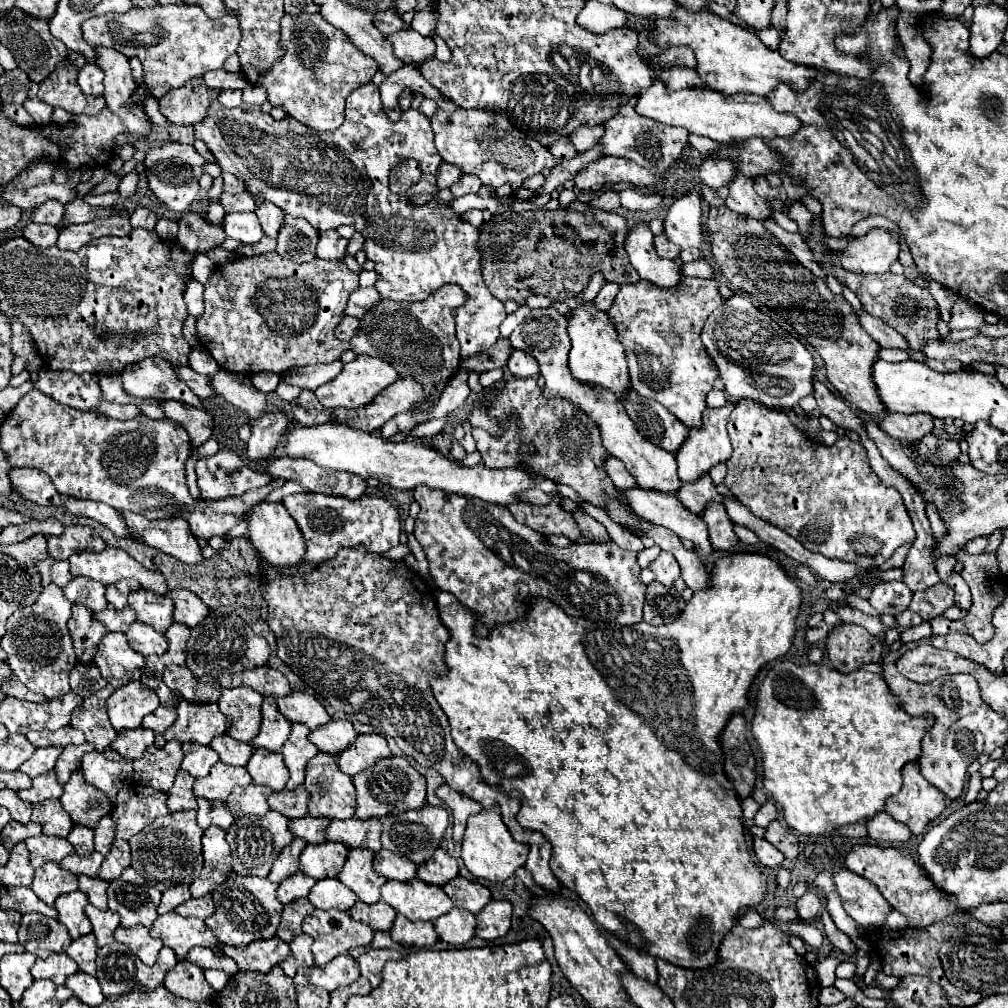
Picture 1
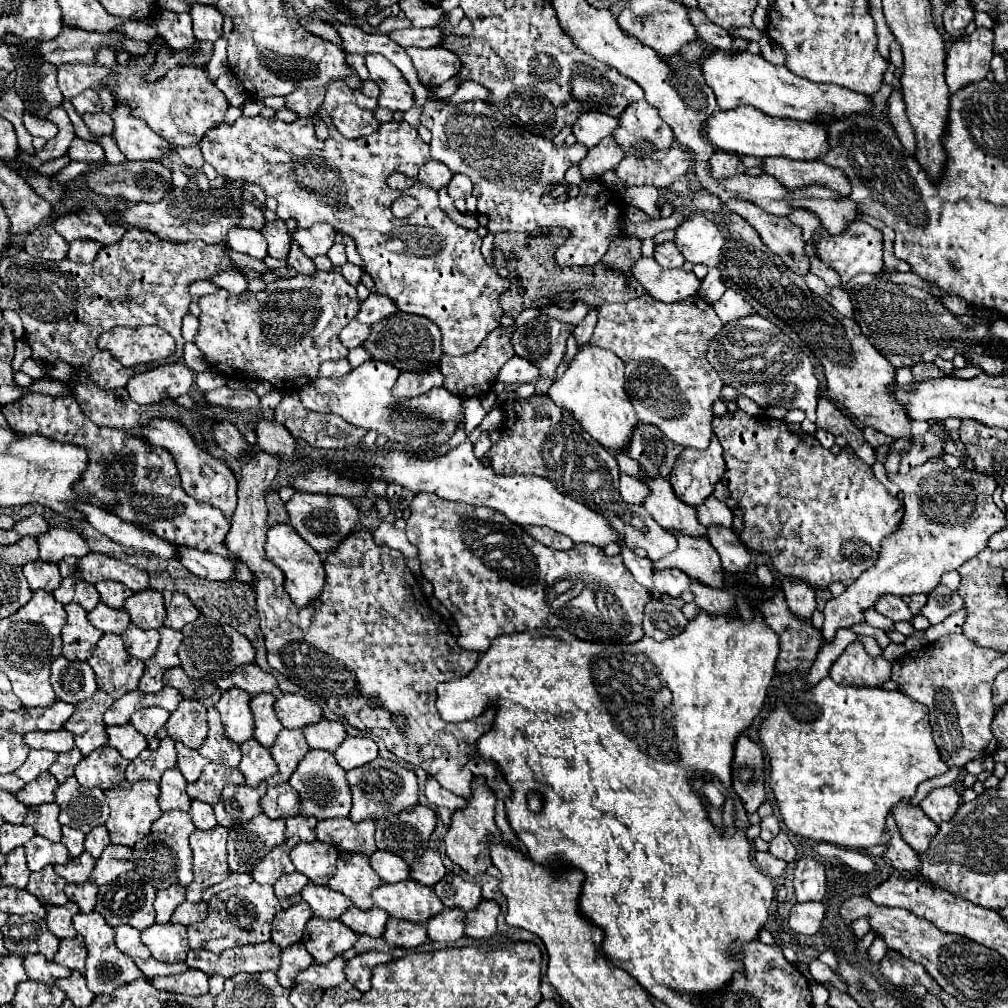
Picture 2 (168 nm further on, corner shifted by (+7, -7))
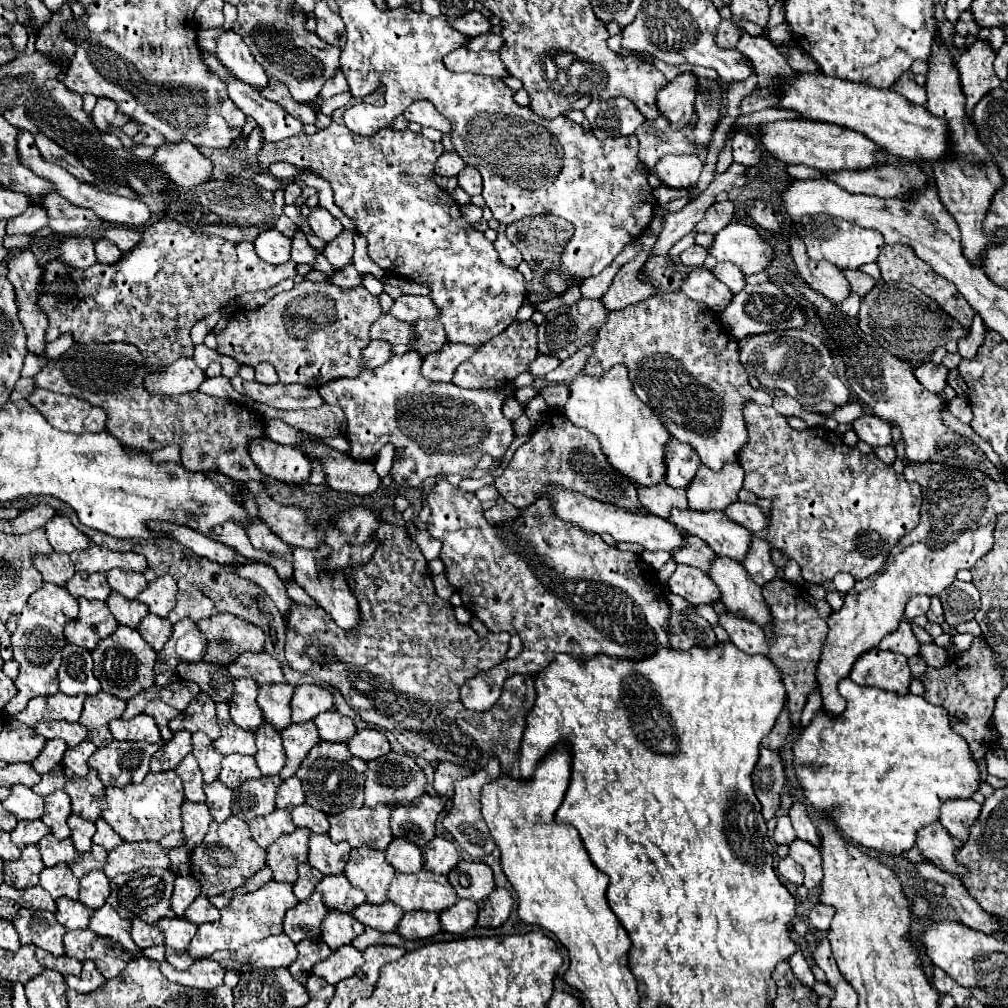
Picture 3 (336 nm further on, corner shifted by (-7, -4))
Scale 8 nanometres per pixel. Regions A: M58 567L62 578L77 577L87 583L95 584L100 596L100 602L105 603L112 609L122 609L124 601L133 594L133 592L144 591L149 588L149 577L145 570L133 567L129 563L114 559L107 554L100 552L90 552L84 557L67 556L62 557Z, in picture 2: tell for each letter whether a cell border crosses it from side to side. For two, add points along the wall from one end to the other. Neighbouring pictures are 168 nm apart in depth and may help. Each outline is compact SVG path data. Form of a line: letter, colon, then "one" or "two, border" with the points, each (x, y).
A: two, border (94, 583), (101, 579), (112, 579), (125, 584), (133, 591)

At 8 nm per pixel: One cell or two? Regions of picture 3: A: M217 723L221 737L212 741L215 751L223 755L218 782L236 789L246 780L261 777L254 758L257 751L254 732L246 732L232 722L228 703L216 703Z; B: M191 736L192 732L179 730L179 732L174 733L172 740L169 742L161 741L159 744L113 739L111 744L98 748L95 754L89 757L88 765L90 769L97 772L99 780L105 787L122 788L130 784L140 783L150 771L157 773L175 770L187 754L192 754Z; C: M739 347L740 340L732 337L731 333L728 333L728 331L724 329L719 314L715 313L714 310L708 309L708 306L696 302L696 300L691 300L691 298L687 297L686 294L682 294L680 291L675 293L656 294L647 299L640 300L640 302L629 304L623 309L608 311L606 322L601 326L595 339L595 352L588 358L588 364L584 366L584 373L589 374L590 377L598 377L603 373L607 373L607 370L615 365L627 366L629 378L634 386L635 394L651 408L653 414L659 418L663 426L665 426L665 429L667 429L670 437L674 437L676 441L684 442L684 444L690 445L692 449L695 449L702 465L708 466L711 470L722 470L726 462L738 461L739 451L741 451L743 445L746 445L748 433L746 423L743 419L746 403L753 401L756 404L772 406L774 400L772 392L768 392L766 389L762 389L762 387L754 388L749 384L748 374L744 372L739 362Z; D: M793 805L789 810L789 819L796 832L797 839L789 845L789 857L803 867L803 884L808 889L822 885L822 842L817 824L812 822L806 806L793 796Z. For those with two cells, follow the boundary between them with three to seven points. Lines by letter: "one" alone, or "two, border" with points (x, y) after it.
A: two, border (253, 756), (230, 753), (224, 757)
B: two, border (164, 743), (150, 757), (150, 770)
C: one
D: two, border (797, 839), (809, 841), (820, 850)

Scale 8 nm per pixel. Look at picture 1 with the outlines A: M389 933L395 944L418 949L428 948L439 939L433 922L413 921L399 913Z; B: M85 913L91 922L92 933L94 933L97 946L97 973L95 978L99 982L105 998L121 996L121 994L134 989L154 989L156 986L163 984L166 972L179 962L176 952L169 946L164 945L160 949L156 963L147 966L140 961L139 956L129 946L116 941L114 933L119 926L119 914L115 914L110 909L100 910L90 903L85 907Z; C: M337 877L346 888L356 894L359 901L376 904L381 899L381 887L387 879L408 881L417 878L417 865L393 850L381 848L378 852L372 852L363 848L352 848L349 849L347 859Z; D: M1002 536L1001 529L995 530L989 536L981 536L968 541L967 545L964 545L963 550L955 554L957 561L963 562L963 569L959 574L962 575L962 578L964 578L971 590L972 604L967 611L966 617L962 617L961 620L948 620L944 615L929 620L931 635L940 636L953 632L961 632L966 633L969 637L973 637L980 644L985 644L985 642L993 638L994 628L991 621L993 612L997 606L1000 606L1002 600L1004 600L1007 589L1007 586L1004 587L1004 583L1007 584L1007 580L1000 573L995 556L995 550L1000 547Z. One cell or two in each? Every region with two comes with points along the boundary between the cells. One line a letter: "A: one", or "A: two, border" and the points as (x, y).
A: one
B: one
C: two, border (375, 852), (372, 858), (372, 867), (387, 878)
D: two, border (961, 550), (970, 554), (994, 553)

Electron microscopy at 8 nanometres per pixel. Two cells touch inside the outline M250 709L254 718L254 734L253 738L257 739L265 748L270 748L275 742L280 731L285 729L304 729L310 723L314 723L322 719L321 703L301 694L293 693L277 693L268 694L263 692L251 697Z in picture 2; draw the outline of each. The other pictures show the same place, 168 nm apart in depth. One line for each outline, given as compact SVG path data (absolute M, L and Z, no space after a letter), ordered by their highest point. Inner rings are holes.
M263 692L251 697L249 703L254 718L253 738L265 748L273 745L278 733L284 728L274 710L275 700L275 694Z
M277 693L274 710L285 729L304 729L322 719L321 703L301 694Z

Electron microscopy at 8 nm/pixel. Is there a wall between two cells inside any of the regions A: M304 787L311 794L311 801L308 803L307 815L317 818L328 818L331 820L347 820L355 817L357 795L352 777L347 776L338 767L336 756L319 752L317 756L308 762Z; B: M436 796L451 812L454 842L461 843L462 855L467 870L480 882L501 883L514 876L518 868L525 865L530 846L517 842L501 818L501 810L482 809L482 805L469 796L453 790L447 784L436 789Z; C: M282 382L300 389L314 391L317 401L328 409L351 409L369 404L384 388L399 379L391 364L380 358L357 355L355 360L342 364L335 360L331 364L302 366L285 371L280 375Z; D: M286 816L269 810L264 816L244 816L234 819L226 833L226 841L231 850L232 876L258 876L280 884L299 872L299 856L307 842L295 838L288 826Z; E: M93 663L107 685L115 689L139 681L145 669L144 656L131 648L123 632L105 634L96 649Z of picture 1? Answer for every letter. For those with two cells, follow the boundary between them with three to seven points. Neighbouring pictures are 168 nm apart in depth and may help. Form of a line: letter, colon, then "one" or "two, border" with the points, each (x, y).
A: one
B: two, border (482, 810), (476, 812), (467, 820), (461, 843)
C: two, border (343, 364), (341, 370), (334, 377), (313, 390)
D: two, border (294, 836), (272, 862), (268, 877)
E: one

